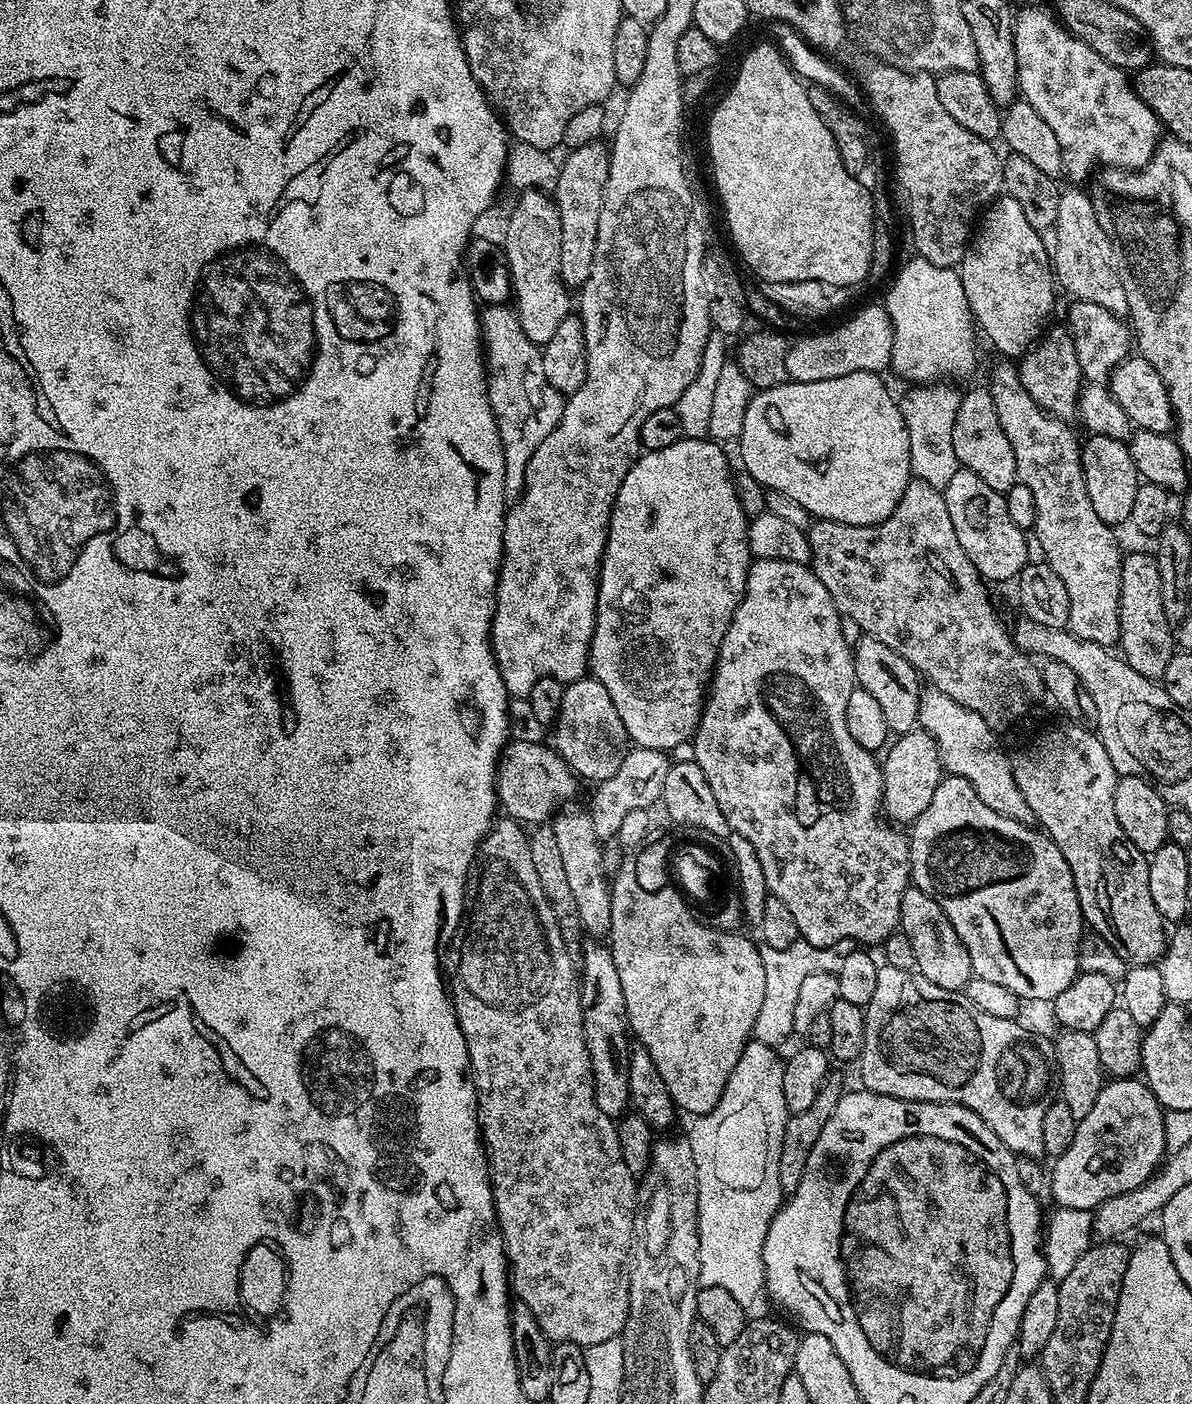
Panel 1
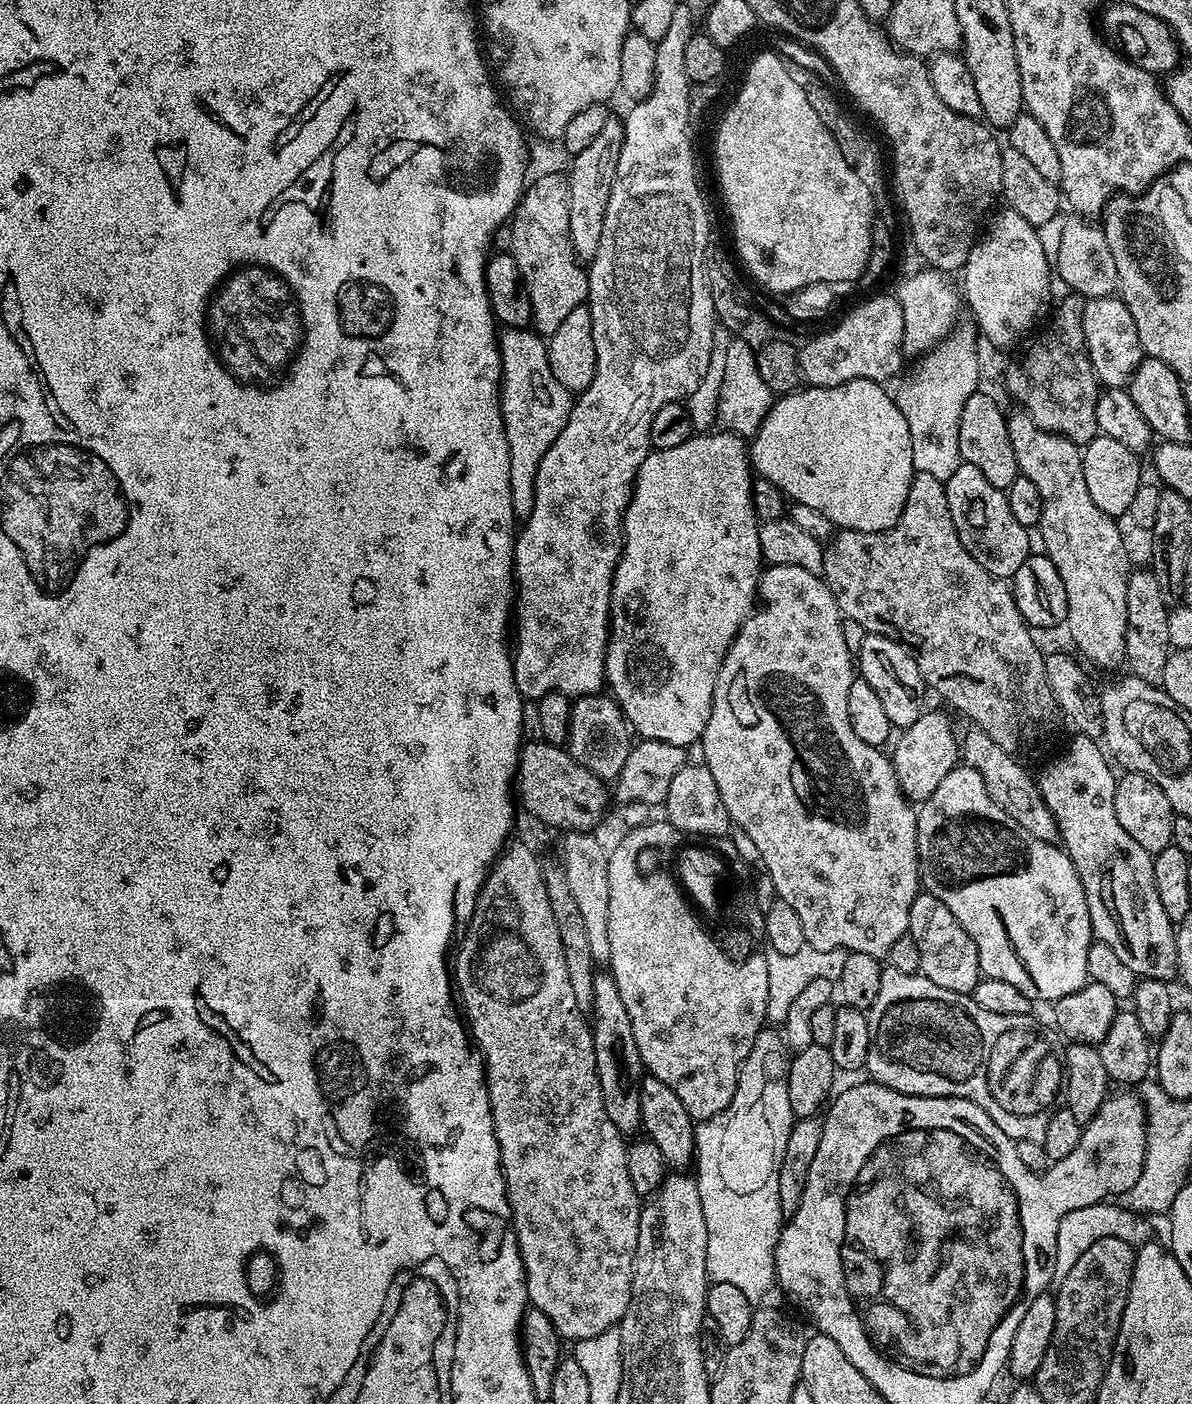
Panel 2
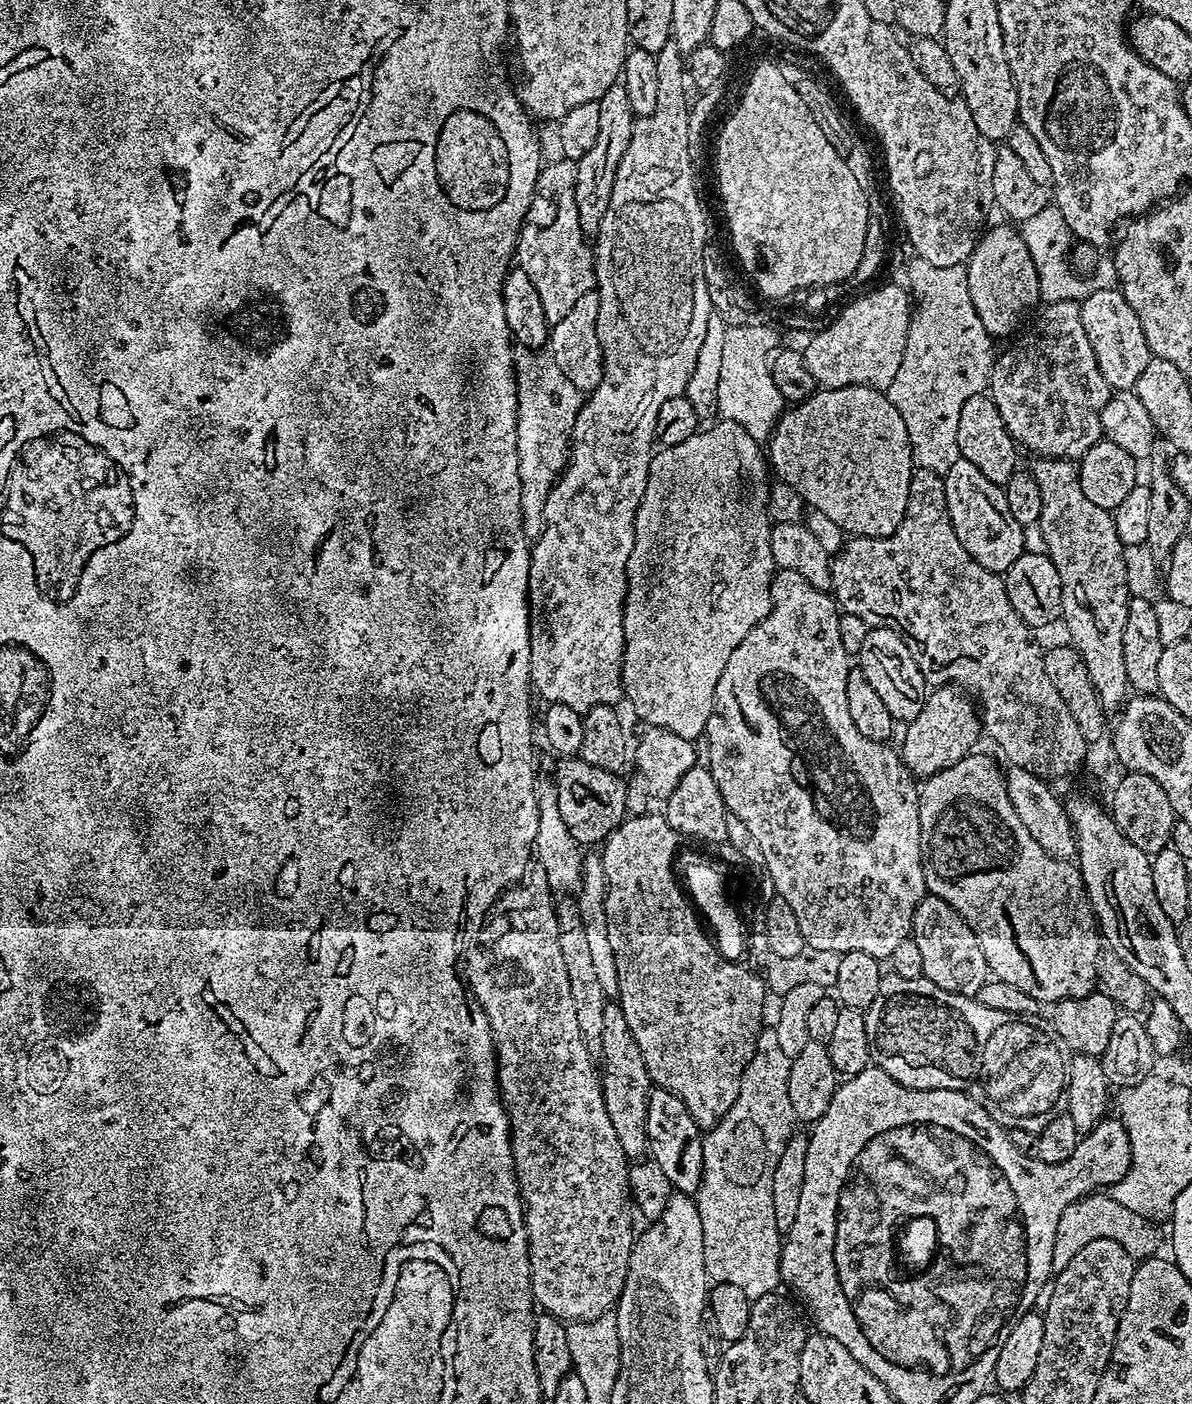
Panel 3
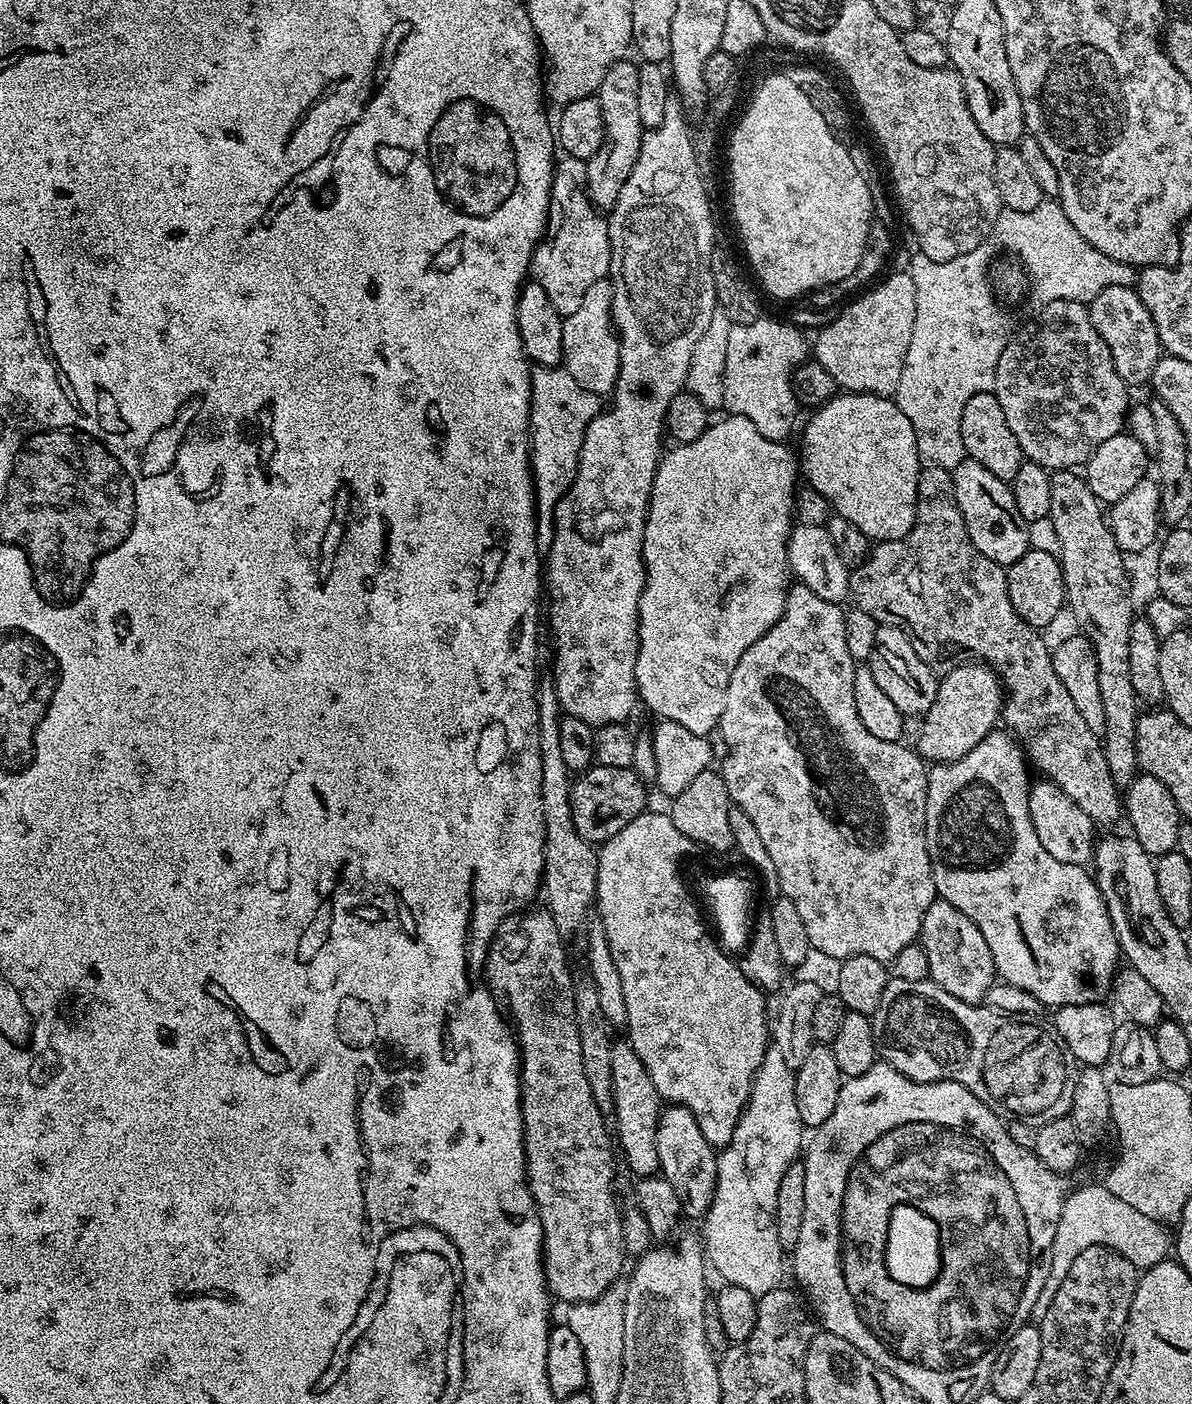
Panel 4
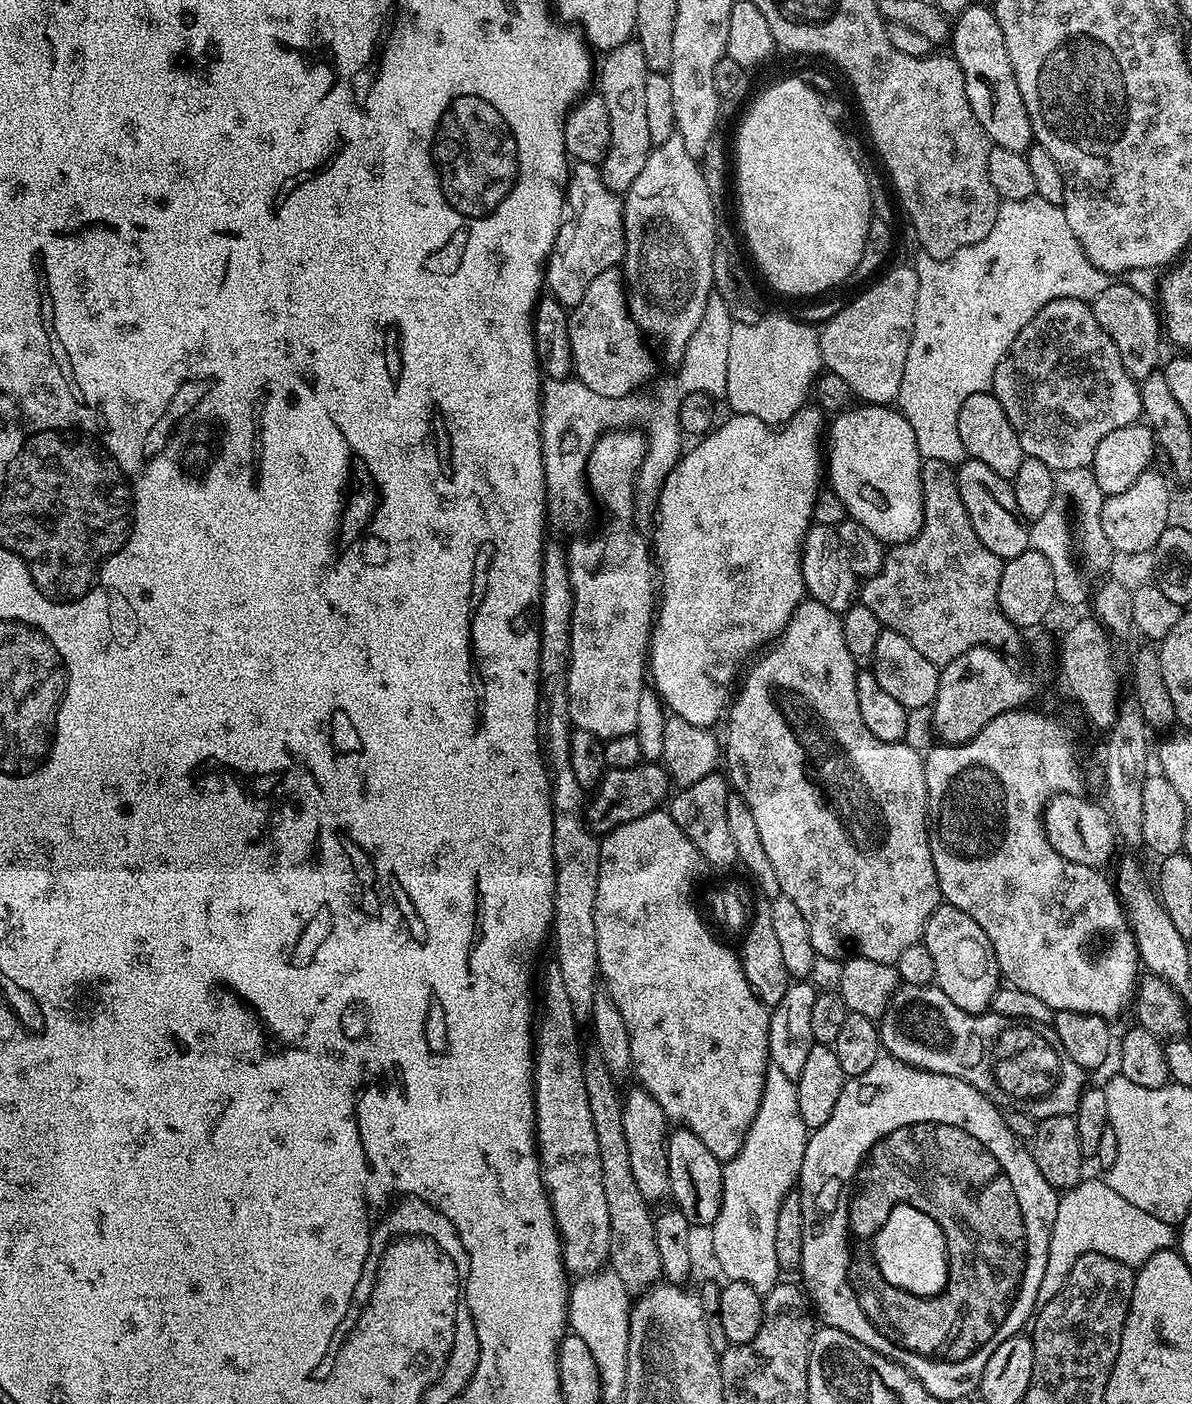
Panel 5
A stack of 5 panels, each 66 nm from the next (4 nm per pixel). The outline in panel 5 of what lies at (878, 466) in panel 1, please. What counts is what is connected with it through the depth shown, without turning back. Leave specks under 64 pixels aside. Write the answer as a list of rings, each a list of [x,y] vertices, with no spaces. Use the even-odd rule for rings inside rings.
[[[861,403],[831,417],[826,428],[826,484],[838,498],[842,498],[845,513],[856,523],[870,530],[885,546],[905,544],[922,530],[922,457],[914,430],[899,410],[886,404]]]

